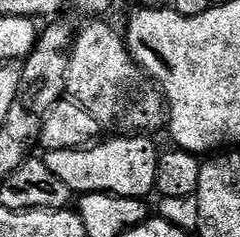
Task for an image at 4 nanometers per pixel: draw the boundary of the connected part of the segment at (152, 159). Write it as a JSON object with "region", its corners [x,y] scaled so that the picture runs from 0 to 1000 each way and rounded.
{"region":[[[458,574],[458,586],[450,582],[338,633],[196,633],[183,650],[183,679],[200,692],[200,713],[246,759],[267,759],[267,776],[283,776],[292,806],[325,827],[350,819],[479,819],[483,827],[604,840],[608,819],[638,823],[667,646],[663,620],[642,620],[638,595],[646,586],[625,574]]]}

